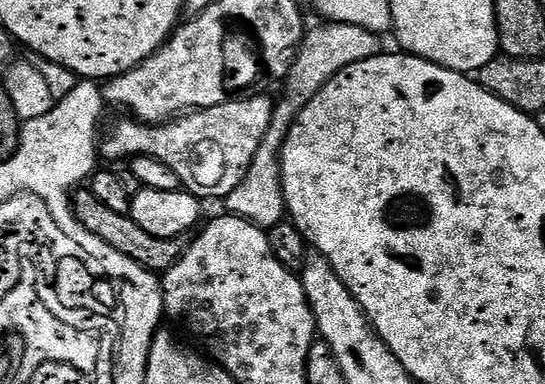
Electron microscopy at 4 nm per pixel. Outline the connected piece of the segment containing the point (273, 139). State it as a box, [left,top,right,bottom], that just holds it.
[224,23,382,230]

